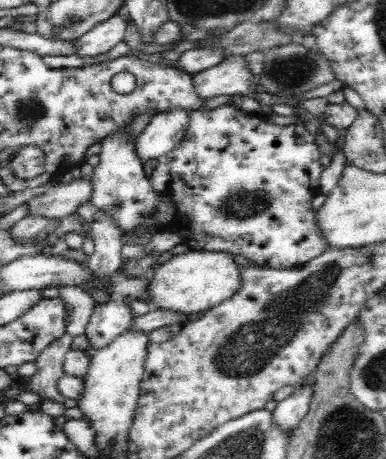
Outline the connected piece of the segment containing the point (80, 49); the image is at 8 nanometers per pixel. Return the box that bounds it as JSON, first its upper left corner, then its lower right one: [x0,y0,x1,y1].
[75,15,127,58]

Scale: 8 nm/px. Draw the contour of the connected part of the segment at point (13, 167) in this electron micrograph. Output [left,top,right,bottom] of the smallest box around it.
[6,146,45,181]

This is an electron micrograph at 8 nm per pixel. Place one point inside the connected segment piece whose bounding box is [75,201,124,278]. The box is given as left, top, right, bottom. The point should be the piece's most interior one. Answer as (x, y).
(108, 240)

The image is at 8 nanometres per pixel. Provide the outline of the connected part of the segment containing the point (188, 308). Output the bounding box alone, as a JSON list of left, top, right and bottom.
[149,251,241,317]

